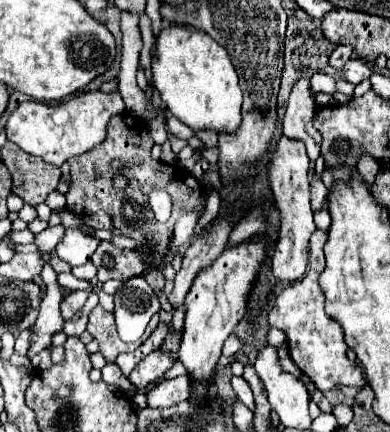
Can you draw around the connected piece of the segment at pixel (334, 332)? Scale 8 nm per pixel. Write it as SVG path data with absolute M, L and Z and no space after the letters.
M315 231L311 235L307 275L301 281L283 289L281 295L277 295L275 307L267 315L267 323L269 323L269 327L279 327L287 335L287 347L289 347L291 359L301 369L301 373L305 373L315 383L315 387L319 391L325 393L337 385L361 389L365 385L363 371L355 361L349 361L345 357L347 345L343 341L341 325L337 325L335 321L329 321L327 313L325 313L321 289L317 285L319 275L325 269L325 257L323 257L325 241L327 241L327 231Z

